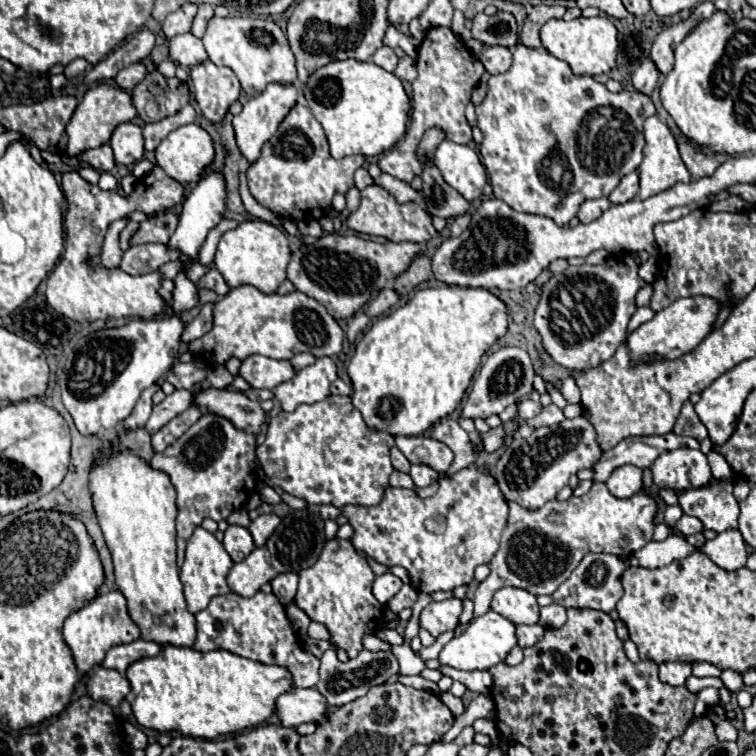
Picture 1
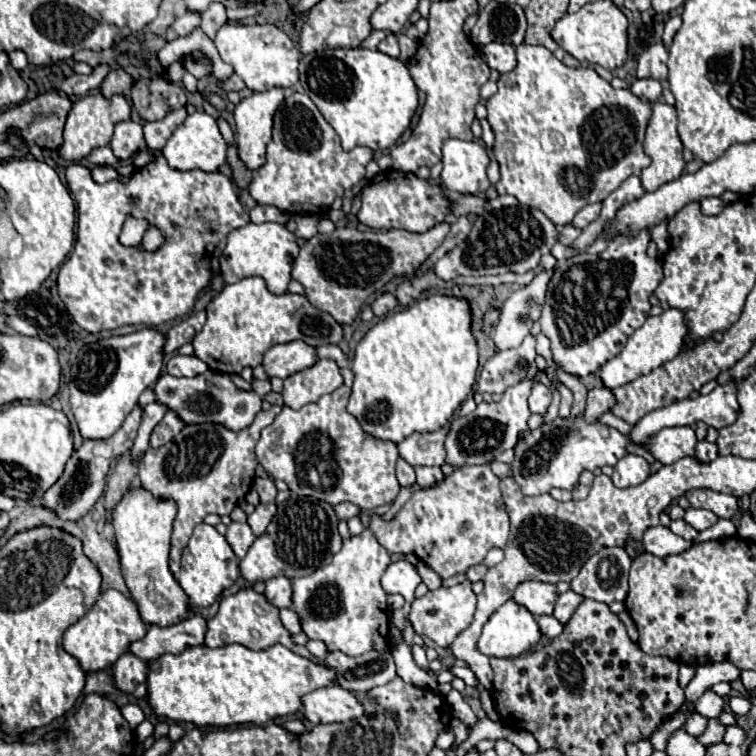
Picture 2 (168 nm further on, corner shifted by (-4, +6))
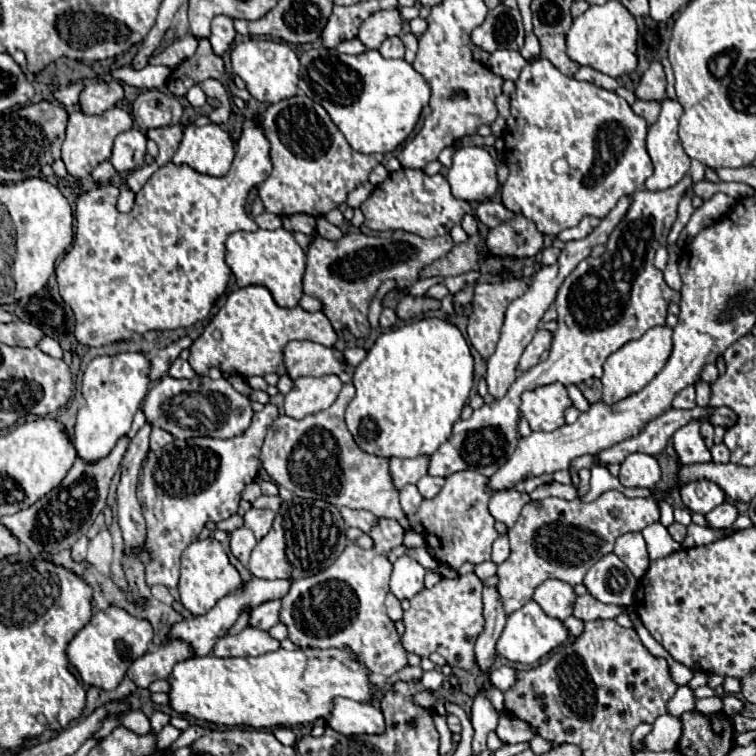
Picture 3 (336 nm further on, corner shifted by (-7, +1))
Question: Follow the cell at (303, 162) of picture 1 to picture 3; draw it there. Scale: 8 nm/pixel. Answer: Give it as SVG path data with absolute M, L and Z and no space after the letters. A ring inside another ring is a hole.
M295 95L295 97L283 99L279 103L273 103L265 111L261 111L257 115L257 119L259 119L259 123L263 123L265 135L271 143L273 171L259 185L259 197L261 197L267 213L275 213L279 217L289 217L295 213L307 213L313 217L327 215L331 209L337 209L347 199L349 191L363 185L369 179L371 169L383 161L381 153L365 155L365 153L353 151L351 145L347 143L347 139L343 137L343 133L329 119L327 111L305 95Z

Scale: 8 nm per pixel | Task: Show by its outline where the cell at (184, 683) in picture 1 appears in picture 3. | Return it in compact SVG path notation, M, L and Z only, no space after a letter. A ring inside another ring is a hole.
M277 649L273 653L265 653L261 657L189 657L179 661L169 675L169 705L173 711L181 715L191 715L201 721L209 721L215 725L235 727L245 725L253 729L271 729L271 727L293 727L301 723L313 723L317 719L325 719L331 711L331 701L335 697L347 697L355 701L371 701L373 685L369 681L369 673L361 663L351 659L347 649L325 649L325 651L287 651Z

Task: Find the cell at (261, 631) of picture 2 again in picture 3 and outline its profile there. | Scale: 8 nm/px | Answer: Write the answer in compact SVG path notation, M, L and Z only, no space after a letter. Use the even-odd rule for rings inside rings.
M247 625L237 635L221 637L213 647L213 655L217 655L217 657L247 657L247 655L257 657L257 655L265 655L269 651L277 651L279 647L281 647L281 643L277 639L273 639L267 631Z

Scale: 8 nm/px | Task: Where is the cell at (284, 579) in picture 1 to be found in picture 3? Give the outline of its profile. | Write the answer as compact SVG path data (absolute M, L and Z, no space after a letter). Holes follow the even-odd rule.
M271 599L261 603L251 611L249 625L259 627L259 629L271 629L275 623L279 623L279 613L281 613L281 599Z

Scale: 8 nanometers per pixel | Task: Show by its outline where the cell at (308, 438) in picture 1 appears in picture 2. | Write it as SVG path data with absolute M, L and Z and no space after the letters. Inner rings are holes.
M340 386L302 410L284 406L274 422L262 430L256 458L272 478L284 480L300 496L314 496L332 506L352 502L362 510L374 510L392 504L398 496L400 484L394 474L398 450L396 444L370 438L362 432L358 420L346 410L348 398L350 388Z

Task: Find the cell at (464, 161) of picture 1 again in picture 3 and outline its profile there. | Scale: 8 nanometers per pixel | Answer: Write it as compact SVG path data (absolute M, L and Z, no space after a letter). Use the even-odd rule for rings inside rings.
M459 147L453 153L453 165L447 173L451 193L463 201L487 201L495 195L499 183L495 161L483 147Z

